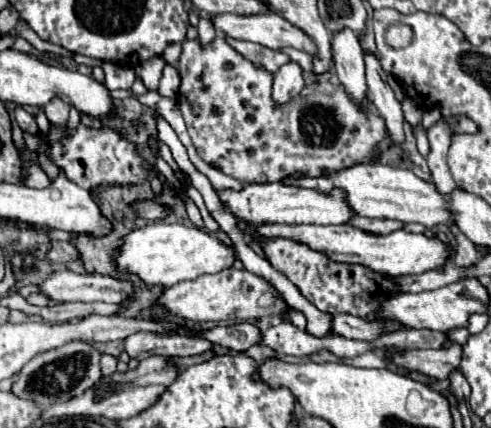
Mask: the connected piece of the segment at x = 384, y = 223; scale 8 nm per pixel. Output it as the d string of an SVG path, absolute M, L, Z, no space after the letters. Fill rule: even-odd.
M355 215L351 221L351 225L363 229L363 231L369 231L369 233L375 233L375 235L385 235L385 233L391 233L391 231L397 231L397 229L403 229L405 223L399 223L399 221L391 221L391 219L367 219L367 217L359 217Z

